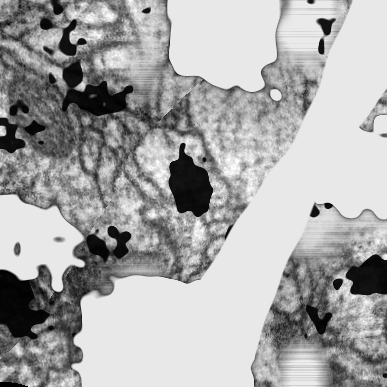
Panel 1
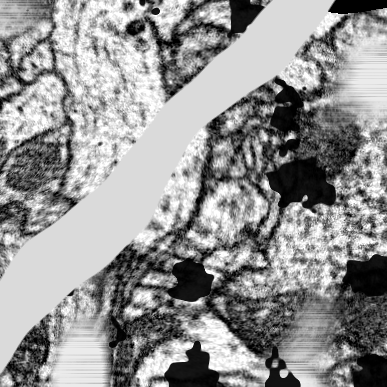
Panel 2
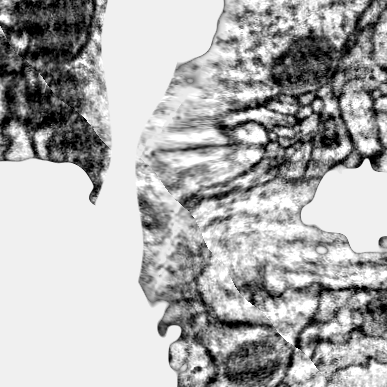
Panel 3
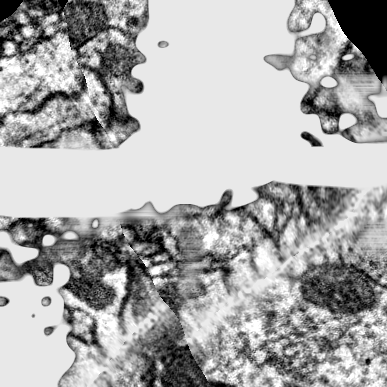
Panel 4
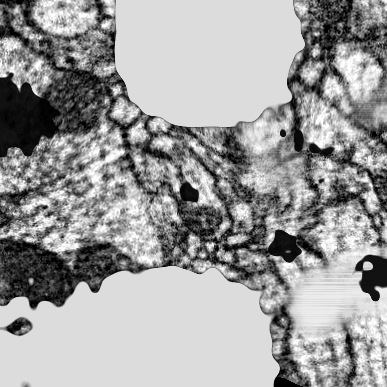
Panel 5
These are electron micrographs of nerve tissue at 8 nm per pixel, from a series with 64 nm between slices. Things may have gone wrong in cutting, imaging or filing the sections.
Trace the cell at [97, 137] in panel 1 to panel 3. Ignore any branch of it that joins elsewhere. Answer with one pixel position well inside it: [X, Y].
[288, 105]

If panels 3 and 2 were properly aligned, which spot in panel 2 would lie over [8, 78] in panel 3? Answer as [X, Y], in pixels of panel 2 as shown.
[345, 386]

